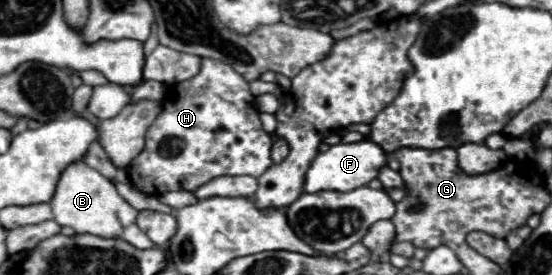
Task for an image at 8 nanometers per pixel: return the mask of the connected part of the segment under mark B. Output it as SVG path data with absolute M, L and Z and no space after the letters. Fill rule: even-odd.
M83 161L71 163L55 189L55 195L51 199L53 215L59 225L71 227L75 233L91 233L99 237L121 237L123 229L135 223L139 211L133 209L115 189L115 183L109 181L99 171L87 167Z

